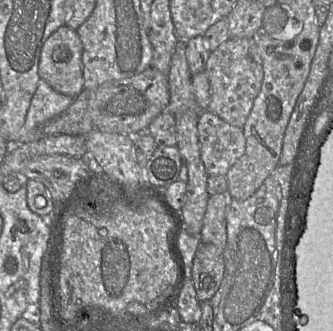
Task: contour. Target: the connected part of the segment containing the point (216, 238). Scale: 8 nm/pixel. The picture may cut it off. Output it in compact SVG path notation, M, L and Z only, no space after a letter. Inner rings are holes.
M227 191L209 197L200 232L202 244L213 244L224 250L227 240L226 209L230 200Z

